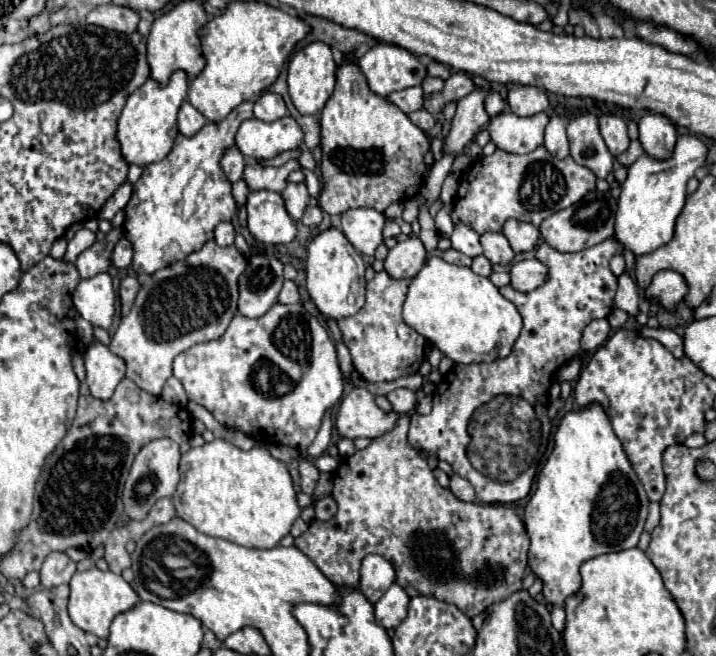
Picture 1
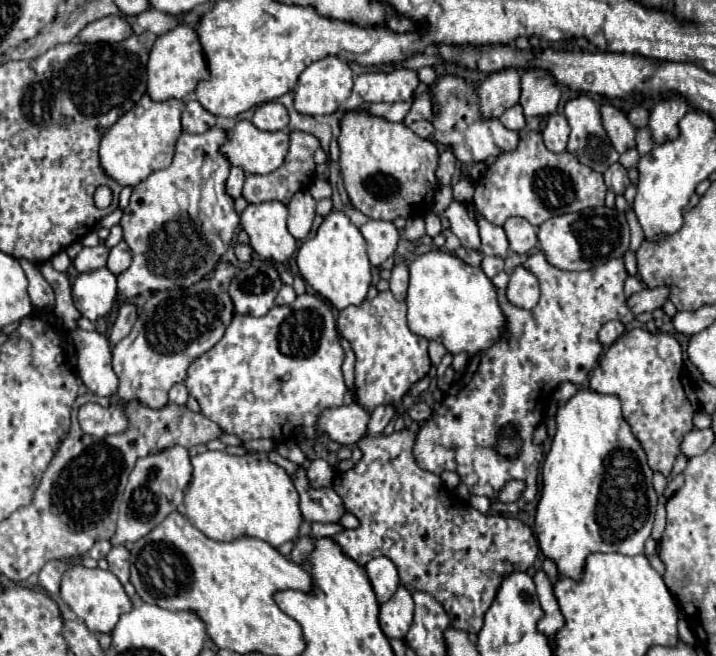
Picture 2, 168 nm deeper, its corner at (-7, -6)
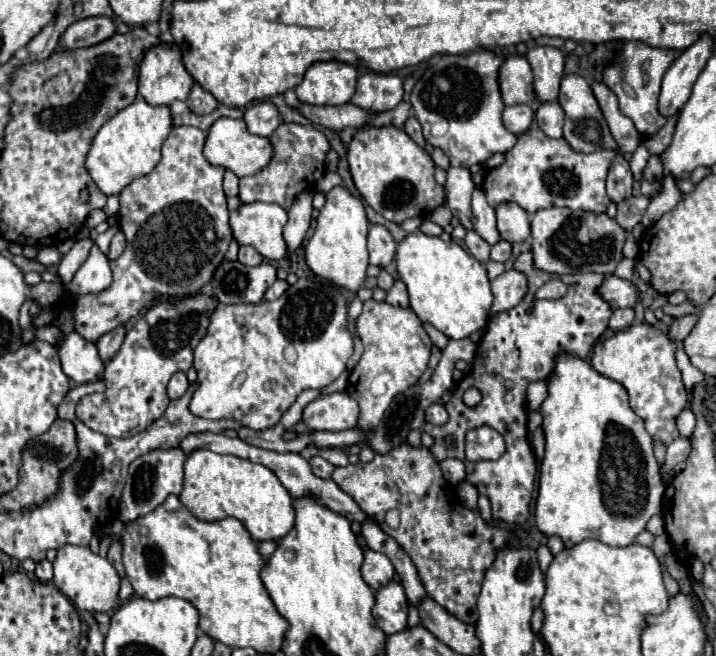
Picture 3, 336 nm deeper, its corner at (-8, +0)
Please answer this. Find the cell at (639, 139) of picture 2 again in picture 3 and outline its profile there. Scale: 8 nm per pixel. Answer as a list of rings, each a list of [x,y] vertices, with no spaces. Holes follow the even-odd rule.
[[[678,114],[670,116],[668,122],[666,122],[666,126],[664,126],[660,132],[656,132],[654,136],[642,140],[642,144],[644,144],[652,154],[662,154],[662,152],[668,148],[668,144],[672,142],[672,134],[674,134],[674,128],[676,128],[676,126],[674,126],[676,120],[678,120]]]

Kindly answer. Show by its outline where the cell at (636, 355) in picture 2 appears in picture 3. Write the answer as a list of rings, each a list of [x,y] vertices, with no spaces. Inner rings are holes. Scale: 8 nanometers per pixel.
[[[632,324],[626,330],[618,330],[610,338],[598,342],[590,360],[602,376],[624,384],[632,410],[646,422],[650,436],[664,444],[670,444],[680,436],[674,420],[688,406],[688,392],[682,384],[674,350],[676,344],[672,344],[662,330],[650,324]]]

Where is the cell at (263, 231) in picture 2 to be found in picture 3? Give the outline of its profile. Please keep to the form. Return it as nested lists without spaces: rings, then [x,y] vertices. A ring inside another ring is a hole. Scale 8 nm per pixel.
[[[240,204],[238,210],[230,212],[234,240],[240,246],[254,246],[268,260],[286,256],[286,242],[282,238],[286,220],[286,210],[278,204]]]

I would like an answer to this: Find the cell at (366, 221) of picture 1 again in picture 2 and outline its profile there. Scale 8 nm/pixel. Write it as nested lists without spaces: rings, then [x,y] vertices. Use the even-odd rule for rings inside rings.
[[[369,220],[359,230],[367,242],[367,254],[373,266],[381,266],[389,256],[393,256],[399,242],[399,232],[393,222]]]

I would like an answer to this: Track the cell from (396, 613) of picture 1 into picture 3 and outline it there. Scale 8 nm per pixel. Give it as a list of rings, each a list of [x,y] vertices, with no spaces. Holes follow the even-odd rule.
[[[392,580],[376,592],[376,604],[372,608],[372,616],[384,634],[396,634],[406,628],[408,604],[406,594],[400,582]]]

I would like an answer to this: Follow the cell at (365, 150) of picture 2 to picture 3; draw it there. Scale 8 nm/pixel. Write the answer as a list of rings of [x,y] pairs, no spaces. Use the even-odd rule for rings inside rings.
[[[360,128],[348,146],[348,164],[354,178],[354,184],[362,198],[388,222],[402,224],[414,216],[428,216],[432,208],[438,208],[444,202],[444,190],[434,180],[434,162],[402,128]]]

